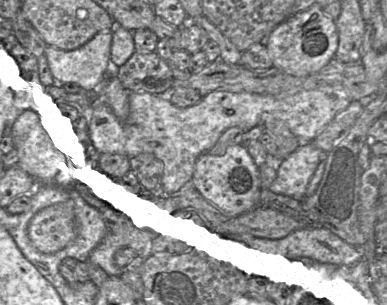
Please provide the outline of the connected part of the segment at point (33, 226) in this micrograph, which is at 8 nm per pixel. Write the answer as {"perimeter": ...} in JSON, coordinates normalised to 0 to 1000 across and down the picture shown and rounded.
{"perimeter":[[[189,659],[101,689],[78,721],[70,764],[80,800],[111,830],[140,830],[171,810],[202,764]]]}

